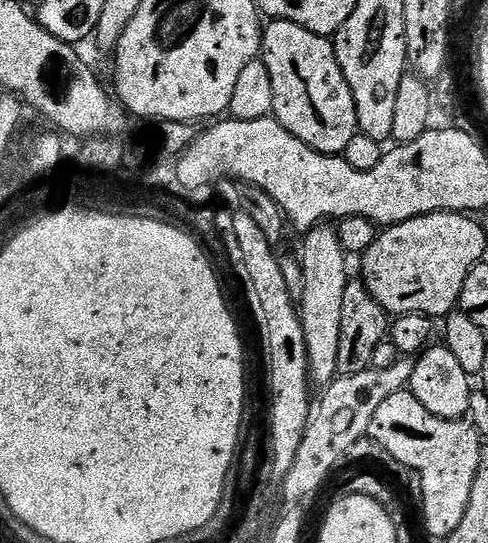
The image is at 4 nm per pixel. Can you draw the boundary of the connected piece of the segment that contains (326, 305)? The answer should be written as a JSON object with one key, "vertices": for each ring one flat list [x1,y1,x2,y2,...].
{"vertices":[[322,222,304,233,305,245,301,248,299,259,303,266,303,278,307,281,307,290,303,293,303,302,299,305,303,336,307,338,307,358,309,359,309,378,314,385,328,386,337,379,339,362,339,326,343,326,343,290,347,290,351,279,345,247,339,242,339,234,332,223]]}

